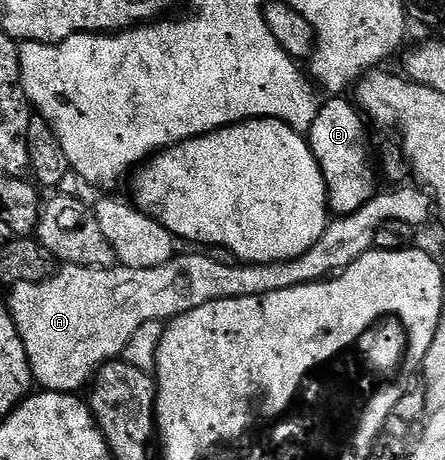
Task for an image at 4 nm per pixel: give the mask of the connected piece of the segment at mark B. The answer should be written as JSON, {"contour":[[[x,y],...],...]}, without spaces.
{"contour":[[[340,97],[333,101],[325,100],[314,119],[312,129],[306,135],[328,188],[328,208],[336,215],[358,211],[358,207],[362,207],[378,192],[376,173],[368,158],[368,137],[364,134],[366,121],[361,110],[351,100],[348,101]]]}

